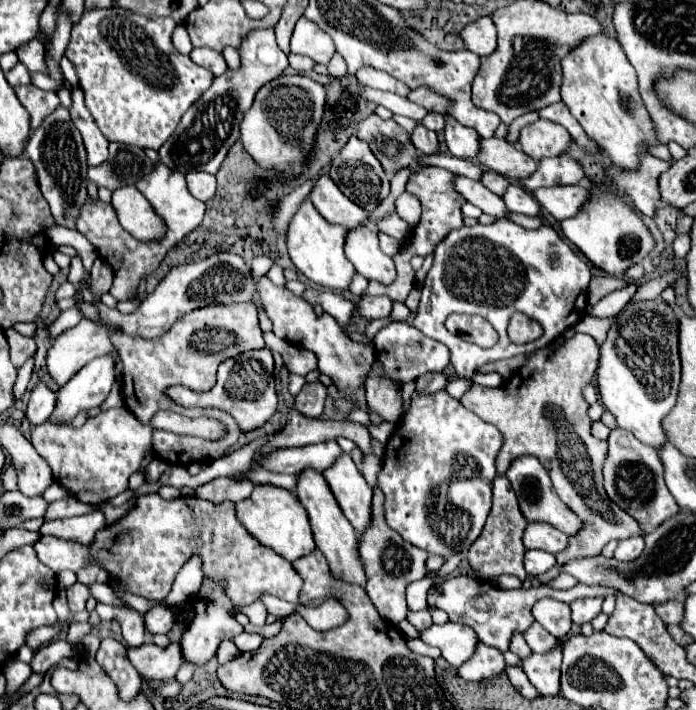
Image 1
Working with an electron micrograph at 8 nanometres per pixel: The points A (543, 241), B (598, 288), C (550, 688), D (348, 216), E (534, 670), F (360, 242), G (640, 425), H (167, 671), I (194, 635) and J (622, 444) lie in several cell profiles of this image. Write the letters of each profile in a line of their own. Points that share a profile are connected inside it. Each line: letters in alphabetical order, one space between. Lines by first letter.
A
B
C E
D
F
G
H
I
J

